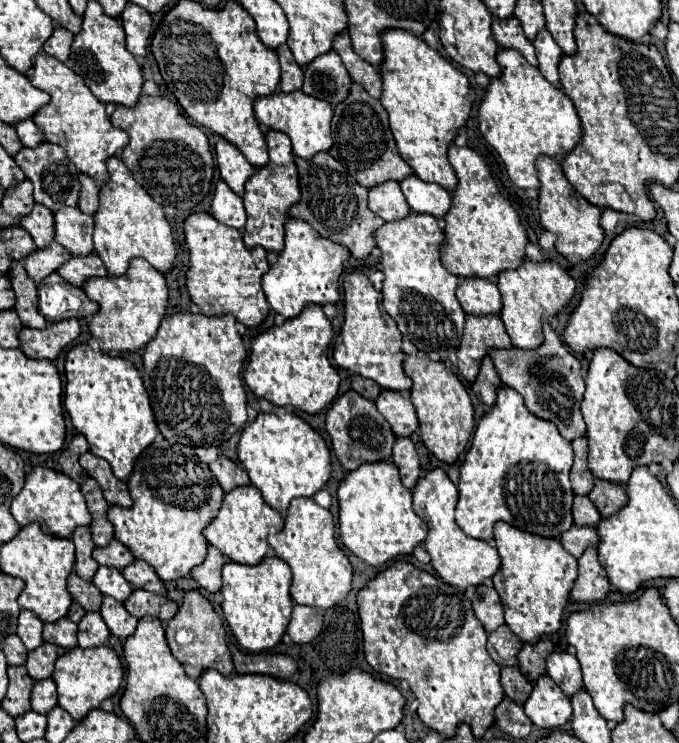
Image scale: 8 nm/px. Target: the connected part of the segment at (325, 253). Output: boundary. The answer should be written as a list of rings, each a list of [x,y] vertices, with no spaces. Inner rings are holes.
[[[290,218],[286,222],[286,246],[262,278],[262,288],[272,310],[290,320],[310,304],[324,306],[340,302],[340,276],[348,258],[350,250],[346,246],[322,238],[308,222]]]

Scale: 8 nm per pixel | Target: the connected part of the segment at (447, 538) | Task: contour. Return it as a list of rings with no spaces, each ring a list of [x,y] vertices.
[[[436,468],[426,472],[424,478],[418,480],[414,490],[414,510],[420,516],[420,506],[426,510],[426,522],[428,522],[428,538],[426,538],[426,550],[432,558],[432,566],[438,572],[438,576],[452,586],[468,588],[478,586],[490,580],[498,568],[500,568],[500,556],[496,548],[482,540],[472,540],[466,536],[456,520],[454,520],[454,508],[458,504],[458,488],[452,484],[452,480],[446,476],[444,470]]]

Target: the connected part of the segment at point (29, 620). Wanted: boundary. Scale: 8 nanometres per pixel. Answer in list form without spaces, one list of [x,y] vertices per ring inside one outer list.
[[[22,610],[18,618],[18,636],[26,644],[28,650],[36,650],[44,640],[42,640],[42,628],[44,622],[30,610]]]

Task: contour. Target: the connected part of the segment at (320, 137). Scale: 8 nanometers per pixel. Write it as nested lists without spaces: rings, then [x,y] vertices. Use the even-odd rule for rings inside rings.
[[[276,92],[272,96],[264,96],[258,98],[254,104],[256,110],[256,118],[260,124],[264,124],[268,130],[276,130],[276,132],[284,132],[290,136],[292,140],[292,148],[294,154],[310,160],[314,158],[318,152],[328,152],[332,148],[332,108],[330,104],[326,104],[324,100],[318,100],[314,96],[306,96],[304,92]]]

